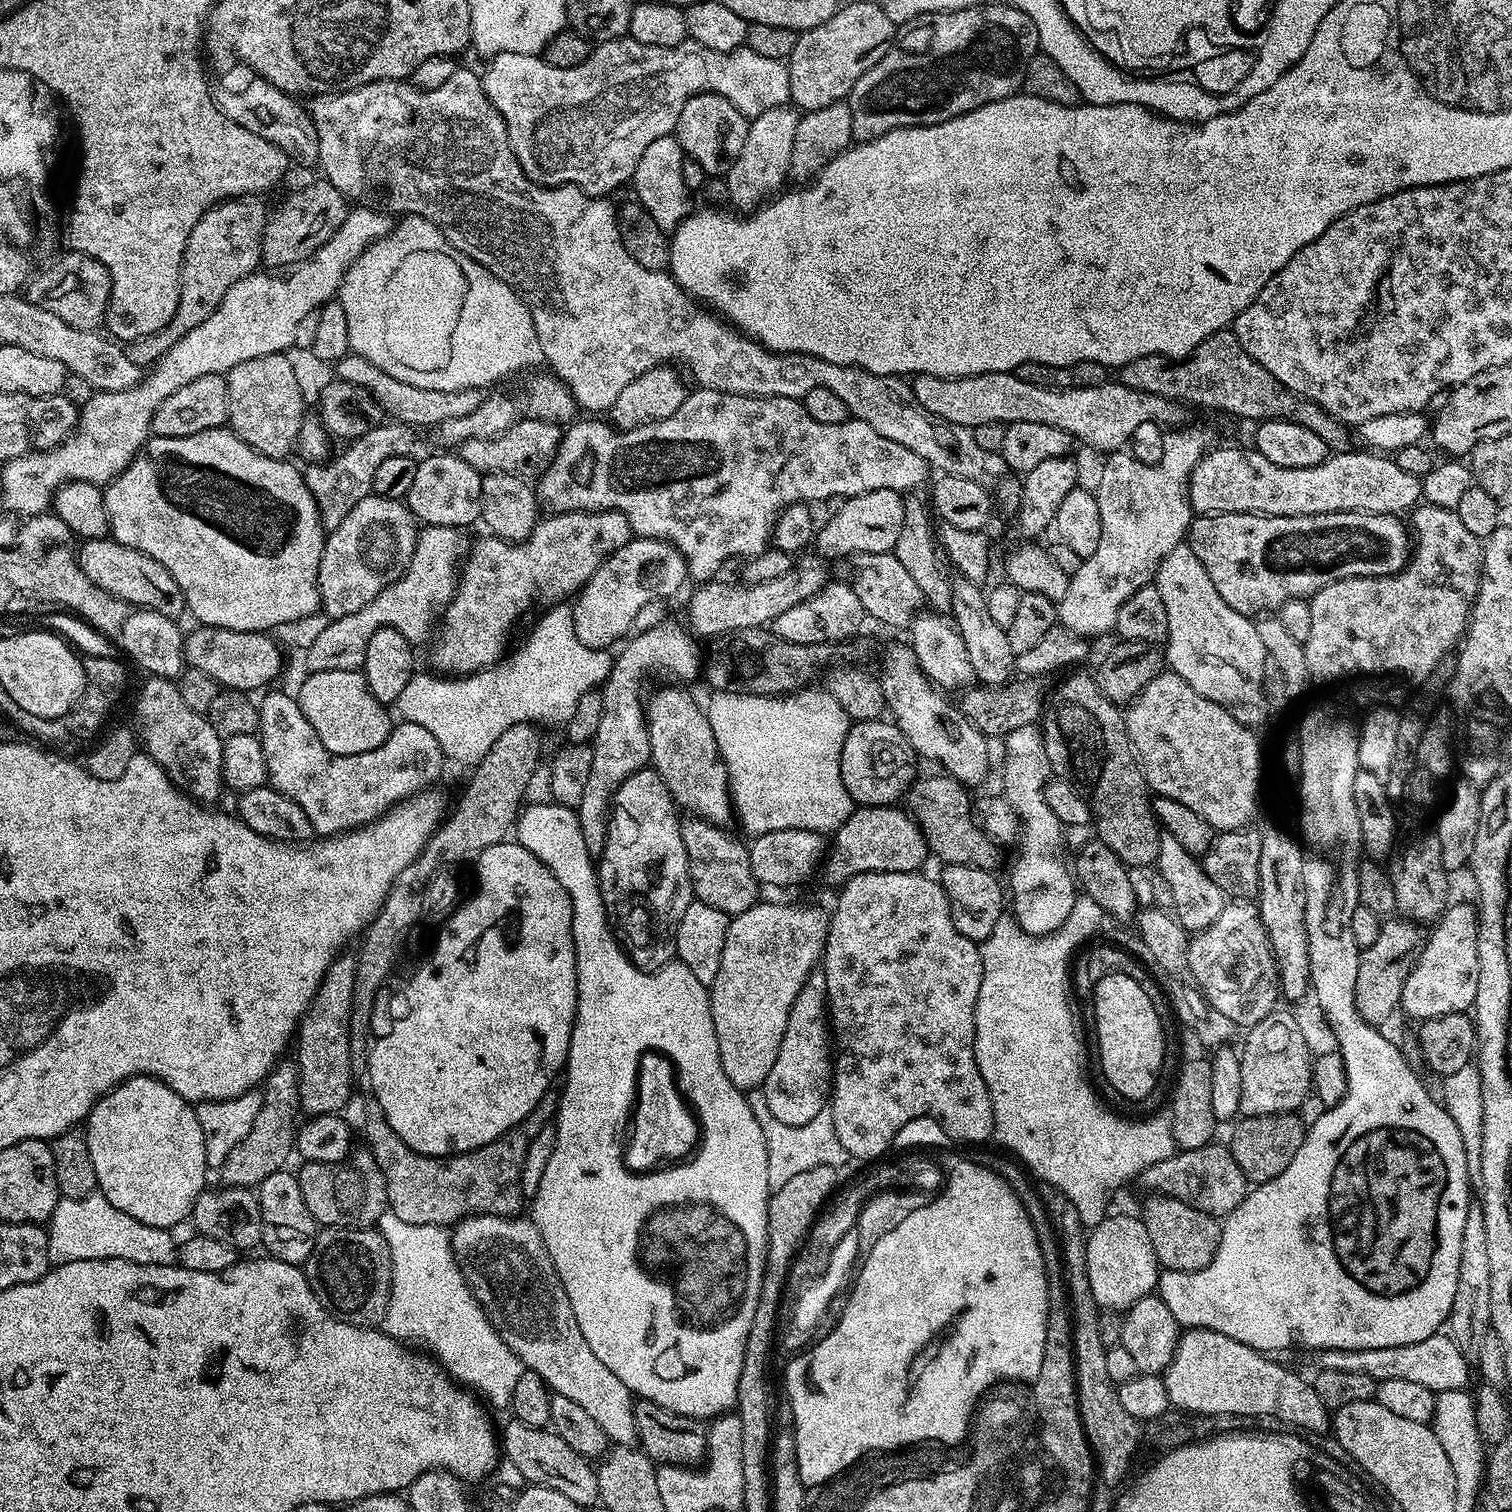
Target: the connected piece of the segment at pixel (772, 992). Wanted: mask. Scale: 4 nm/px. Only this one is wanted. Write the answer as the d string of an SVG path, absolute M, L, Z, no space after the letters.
M758 902L750 906L750 910L742 910L742 914L729 919L726 946L722 946L722 966L718 966L718 978L714 978L708 994L722 1070L726 1070L726 1078L730 1078L732 1085L741 1090L756 1090L766 1082L766 1074L770 1074L774 1058L778 1058L790 1006L794 1006L794 998L806 978L817 971L828 937L830 916L827 911L808 904L764 903Z

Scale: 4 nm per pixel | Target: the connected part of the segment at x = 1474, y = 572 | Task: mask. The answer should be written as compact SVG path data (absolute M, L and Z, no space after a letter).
M1421 502L1411 509L1411 516L1410 524L1415 529L1414 555L1401 572L1396 572L1392 576L1355 576L1345 580L1335 580L1330 586L1318 590L1315 596L1311 597L1310 638L1306 638L1303 645L1308 675L1313 681L1317 680L1320 684L1337 684L1340 688L1349 688L1350 691L1357 692L1364 700L1380 700L1376 702L1400 700L1404 695L1407 697L1409 693L1419 688L1424 680L1430 678L1432 672L1452 652L1450 651L1451 648L1454 647L1453 649L1455 649L1461 643L1472 614L1472 605L1476 603L1476 591L1480 589L1480 577L1482 575L1481 537L1470 534L1470 530L1466 530L1466 526L1462 523L1462 518L1458 518L1456 511L1450 508Z

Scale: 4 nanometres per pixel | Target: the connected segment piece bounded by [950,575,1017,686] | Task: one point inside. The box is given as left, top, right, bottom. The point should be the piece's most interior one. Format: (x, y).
(994, 661)

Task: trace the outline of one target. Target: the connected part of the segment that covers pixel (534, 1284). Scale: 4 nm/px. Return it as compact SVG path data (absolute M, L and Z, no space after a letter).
M520 1214L514 1216L465 1216L450 1232L452 1237L452 1255L456 1257L456 1264L462 1270L462 1274L466 1278L470 1290L476 1295L476 1300L484 1308L484 1313L490 1318L494 1330L500 1335L502 1342L506 1342L506 1346L510 1346L510 1350L514 1350L514 1354L518 1354L518 1358L524 1363L525 1369L541 1376L545 1384L548 1385L549 1389L555 1395L562 1398L570 1398L573 1402L578 1402L578 1406L583 1406L586 1414L590 1414L590 1418L594 1418L594 1422L598 1422L598 1426L602 1426L602 1430L607 1434L609 1441L613 1445L635 1445L637 1439L636 1427L634 1426L634 1412L632 1410L634 1403L632 1392L626 1386L622 1386L621 1380L594 1355L594 1350L590 1350L586 1338L582 1338L582 1330L578 1330L578 1318L574 1318L574 1310L570 1306L570 1298L558 1278L558 1270L554 1266L554 1262L550 1258L546 1246L542 1242L542 1234L538 1234L538 1230L531 1219L524 1217L523 1220L522 1217L523 1215Z

